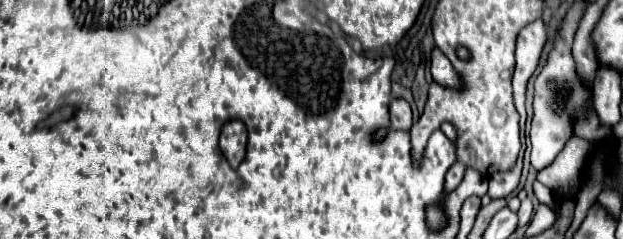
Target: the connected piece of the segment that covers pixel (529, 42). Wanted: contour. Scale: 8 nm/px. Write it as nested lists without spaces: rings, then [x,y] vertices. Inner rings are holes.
[[[541,19],[523,27],[517,37],[517,51],[515,51],[517,65],[515,65],[515,75],[513,75],[513,97],[515,97],[517,111],[521,113],[523,125],[527,119],[527,113],[525,113],[527,81],[539,65],[545,43],[547,43],[547,27]]]

